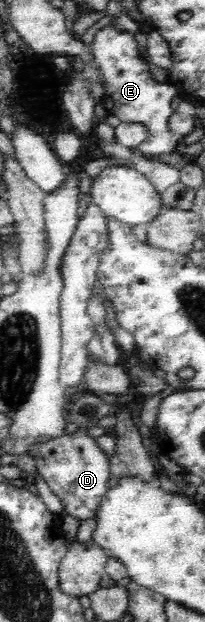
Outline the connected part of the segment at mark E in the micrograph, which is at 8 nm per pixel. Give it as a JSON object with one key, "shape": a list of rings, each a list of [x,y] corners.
{"shape":[[[113,24],[100,29],[93,40],[92,53],[102,71],[104,79],[103,99],[100,101],[101,110],[106,113],[115,111],[124,122],[142,122],[148,128],[148,137],[136,149],[142,156],[157,158],[176,151],[182,142],[182,136],[172,132],[169,118],[173,113],[172,98],[181,95],[174,83],[157,82],[149,70],[148,58],[138,49],[134,34],[122,31]]]}

